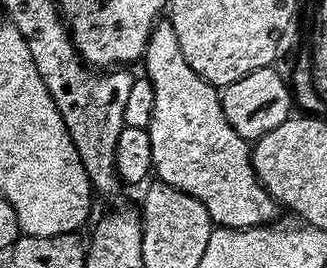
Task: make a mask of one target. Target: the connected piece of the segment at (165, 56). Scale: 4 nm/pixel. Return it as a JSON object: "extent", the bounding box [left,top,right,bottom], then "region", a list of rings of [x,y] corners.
{"extent":[143,19,278,229],"region":[[[161,19],[157,21],[150,31],[150,39],[144,48],[143,65],[145,69],[143,69],[143,72],[146,74],[148,82],[151,83],[154,91],[154,115],[150,119],[147,130],[150,135],[150,155],[152,156],[152,168],[155,176],[159,180],[166,182],[170,187],[178,187],[178,191],[186,191],[186,195],[194,195],[194,199],[198,199],[198,203],[202,203],[202,207],[206,207],[213,226],[221,229],[253,229],[259,225],[273,224],[277,220],[276,212],[278,212],[278,206],[276,200],[260,186],[260,180],[252,166],[249,142],[240,137],[238,131],[234,131],[234,127],[230,127],[230,123],[222,111],[222,103],[220,102],[220,93],[217,86],[210,84],[206,79],[202,79],[198,75],[198,71],[194,71],[194,67],[190,67],[190,63],[186,63],[186,55],[182,55],[182,47],[178,47],[178,35],[174,35],[174,27],[171,20]]]}

